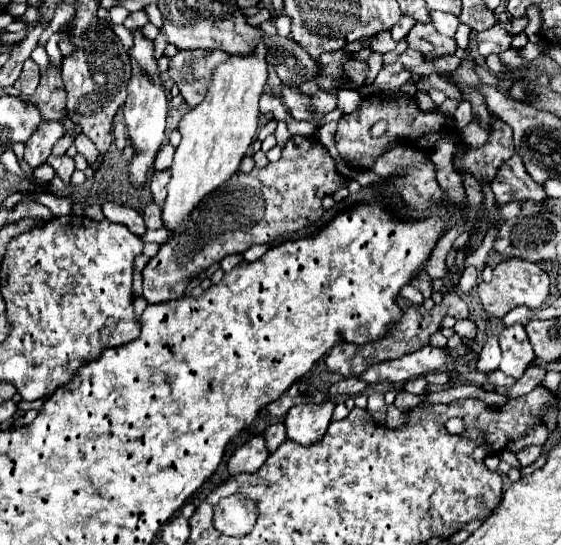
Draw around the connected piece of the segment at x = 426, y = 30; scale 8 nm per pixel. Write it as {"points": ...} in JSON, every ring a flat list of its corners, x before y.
{"points":[[415,25,409,35,407,35,409,47,415,51,421,51,423,55,431,55,433,59,437,57,445,57,445,55,453,55,457,45,455,39,451,37,443,37,441,33,435,31,435,27,429,25]]}

